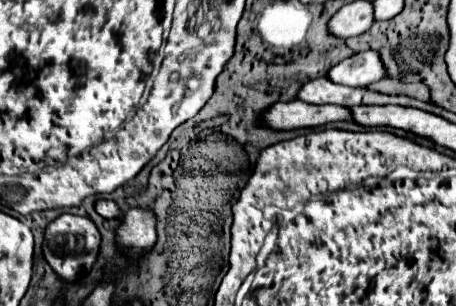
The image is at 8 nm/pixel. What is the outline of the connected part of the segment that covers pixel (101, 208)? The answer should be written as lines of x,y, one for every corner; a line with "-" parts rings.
96,200
96,204
94,204
94,210
102,216
102,218
118,218
122,212
120,212
120,208
112,202
112,200

